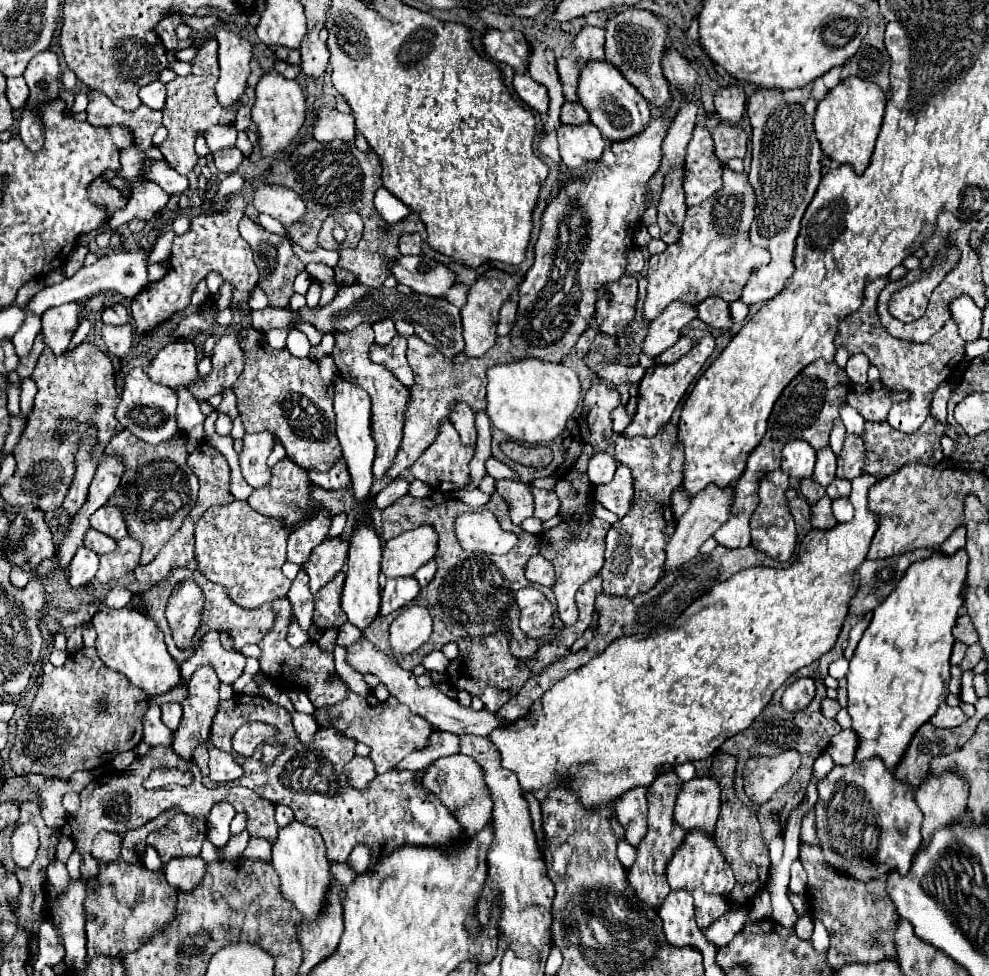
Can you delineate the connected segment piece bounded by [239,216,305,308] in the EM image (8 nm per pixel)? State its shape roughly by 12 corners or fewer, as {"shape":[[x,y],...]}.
{"shape":[[247,216],[239,234],[261,272],[271,306],[287,308],[305,264],[291,242]]}

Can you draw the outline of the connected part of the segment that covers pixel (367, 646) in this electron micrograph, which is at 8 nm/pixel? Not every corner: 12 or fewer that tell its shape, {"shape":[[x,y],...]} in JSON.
{"shape":[[365,636],[347,664],[375,674],[399,702],[451,734],[489,736],[507,722],[461,706],[415,676]]}

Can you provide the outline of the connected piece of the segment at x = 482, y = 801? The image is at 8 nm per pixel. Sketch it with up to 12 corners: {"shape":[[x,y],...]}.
{"shape":[[469,756],[435,760],[423,776],[465,834],[491,822],[493,802]]}

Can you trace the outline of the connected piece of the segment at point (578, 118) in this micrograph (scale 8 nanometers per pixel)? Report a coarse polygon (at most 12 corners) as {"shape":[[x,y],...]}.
{"shape":[[565,102],[561,124],[585,124],[589,114],[579,102]]}

